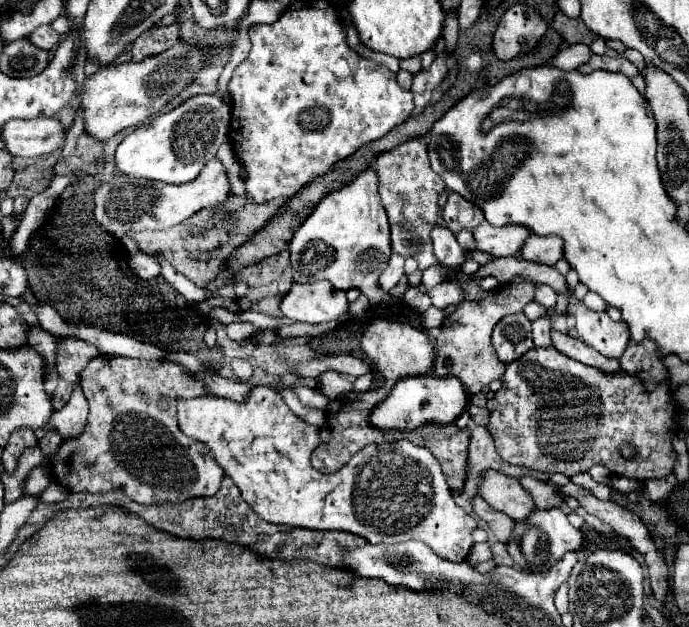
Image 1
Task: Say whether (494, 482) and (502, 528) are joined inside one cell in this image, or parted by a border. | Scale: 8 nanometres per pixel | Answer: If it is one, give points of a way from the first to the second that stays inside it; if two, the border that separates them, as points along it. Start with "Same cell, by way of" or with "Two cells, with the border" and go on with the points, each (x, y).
Two cells, with the border (480, 496), (493, 509), (508, 515), (516, 522)

